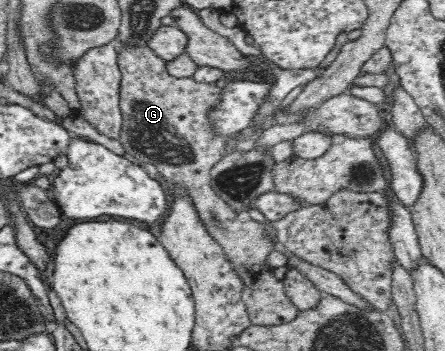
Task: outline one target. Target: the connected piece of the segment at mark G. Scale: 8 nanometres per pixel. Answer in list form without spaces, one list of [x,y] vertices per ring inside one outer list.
[[[119,38],[115,41],[117,47],[117,65],[122,78],[120,80],[119,107],[122,113],[122,126],[118,141],[126,155],[133,160],[154,164],[158,170],[159,178],[166,182],[173,182],[178,187],[184,187],[190,199],[198,211],[200,221],[204,223],[206,231],[212,235],[224,250],[229,262],[234,265],[234,270],[244,281],[243,301],[251,325],[273,326],[285,324],[295,320],[298,308],[294,307],[292,301],[284,293],[283,280],[276,279],[272,275],[271,266],[267,266],[267,257],[273,251],[272,240],[276,241],[274,228],[264,226],[260,222],[250,220],[242,222],[240,214],[237,214],[226,202],[223,202],[211,188],[212,167],[224,158],[230,148],[228,138],[216,137],[208,127],[208,110],[214,106],[220,98],[220,88],[213,83],[198,82],[192,77],[170,76],[166,70],[166,61],[154,54],[148,46],[130,46],[121,42]]]

